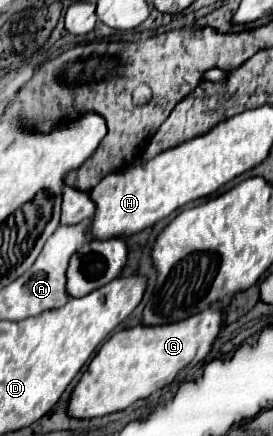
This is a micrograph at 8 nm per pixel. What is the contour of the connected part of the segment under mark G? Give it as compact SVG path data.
M207 308L179 324L133 326L113 334L91 360L71 392L67 414L77 420L101 418L129 408L139 398L147 398L171 384L185 368L197 366L215 342L223 322L223 312Z

